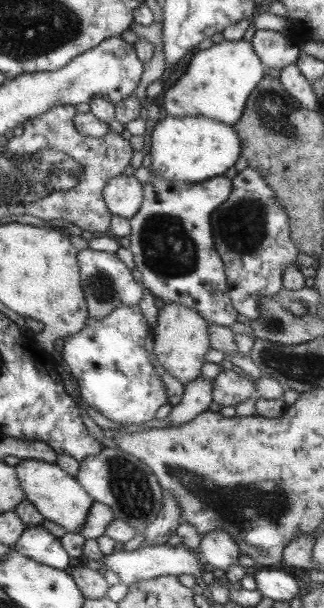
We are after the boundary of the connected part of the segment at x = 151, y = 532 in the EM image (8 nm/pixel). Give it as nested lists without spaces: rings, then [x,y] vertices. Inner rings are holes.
[[[168,491],[162,496],[162,507],[154,522],[148,523],[142,531],[144,540],[140,546],[159,546],[174,535],[177,526],[182,522],[180,506]]]

